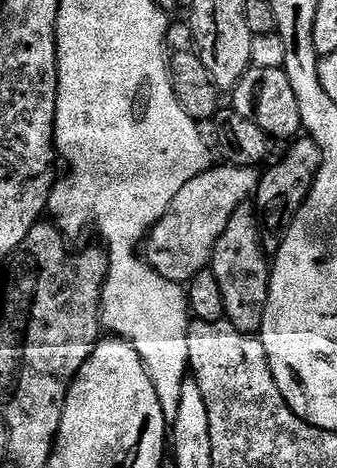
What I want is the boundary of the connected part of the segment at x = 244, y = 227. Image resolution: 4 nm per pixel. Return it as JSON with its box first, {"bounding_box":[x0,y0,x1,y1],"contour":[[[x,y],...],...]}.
{"bounding_box":[208,206,272,336],"contour":[[[253,206],[238,207],[228,221],[228,229],[224,229],[224,233],[220,233],[220,241],[216,241],[208,268],[216,277],[220,293],[224,296],[225,322],[234,326],[235,331],[252,336],[257,336],[262,330],[270,292],[272,263],[268,255],[266,259],[261,234],[263,232],[258,226],[258,216]]]}

